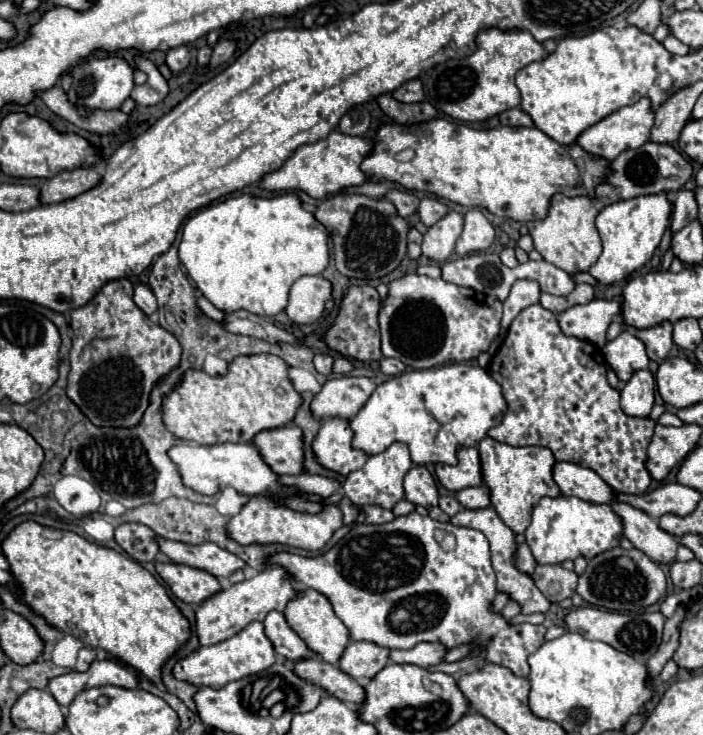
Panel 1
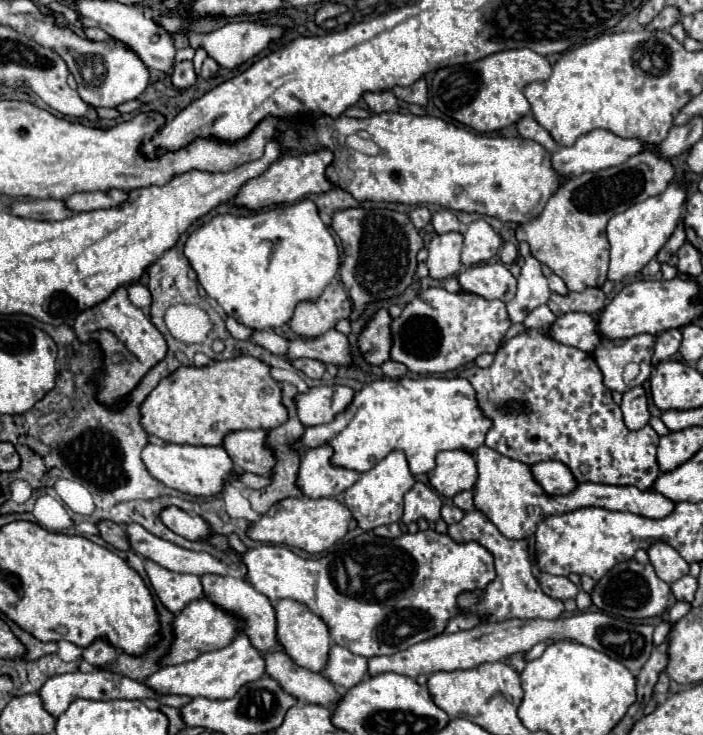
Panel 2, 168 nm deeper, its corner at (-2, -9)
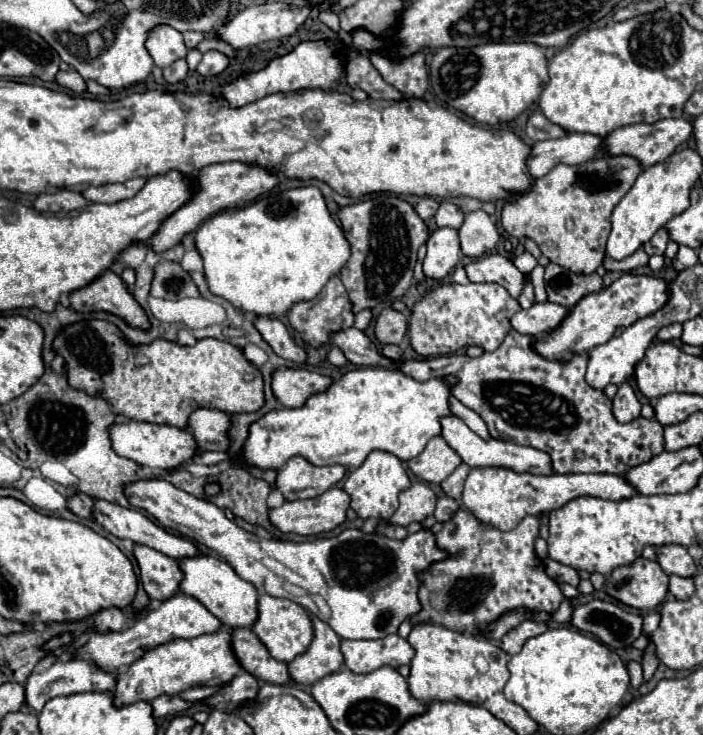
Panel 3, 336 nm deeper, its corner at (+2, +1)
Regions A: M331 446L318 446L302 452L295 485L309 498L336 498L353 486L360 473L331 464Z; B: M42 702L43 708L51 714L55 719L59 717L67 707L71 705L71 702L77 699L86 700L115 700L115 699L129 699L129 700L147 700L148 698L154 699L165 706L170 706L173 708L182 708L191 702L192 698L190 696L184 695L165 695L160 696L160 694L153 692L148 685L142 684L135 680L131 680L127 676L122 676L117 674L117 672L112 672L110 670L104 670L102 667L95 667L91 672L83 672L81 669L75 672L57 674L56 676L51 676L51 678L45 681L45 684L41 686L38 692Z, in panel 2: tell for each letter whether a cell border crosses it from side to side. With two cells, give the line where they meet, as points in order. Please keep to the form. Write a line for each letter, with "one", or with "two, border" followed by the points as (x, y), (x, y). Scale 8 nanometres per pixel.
A: one
B: one

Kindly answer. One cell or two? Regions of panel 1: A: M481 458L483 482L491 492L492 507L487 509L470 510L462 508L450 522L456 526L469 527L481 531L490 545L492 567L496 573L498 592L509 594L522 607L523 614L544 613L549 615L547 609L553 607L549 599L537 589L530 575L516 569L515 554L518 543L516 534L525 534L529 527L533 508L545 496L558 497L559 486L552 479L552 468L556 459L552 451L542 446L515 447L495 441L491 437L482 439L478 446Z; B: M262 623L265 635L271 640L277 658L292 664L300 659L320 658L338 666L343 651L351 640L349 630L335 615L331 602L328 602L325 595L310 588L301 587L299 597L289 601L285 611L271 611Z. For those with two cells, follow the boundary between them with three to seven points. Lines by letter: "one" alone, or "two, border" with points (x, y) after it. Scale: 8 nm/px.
A: two, border (492, 506), (496, 514), (516, 533)
B: two, border (282, 612), (281, 614), (288, 625), (318, 657)

